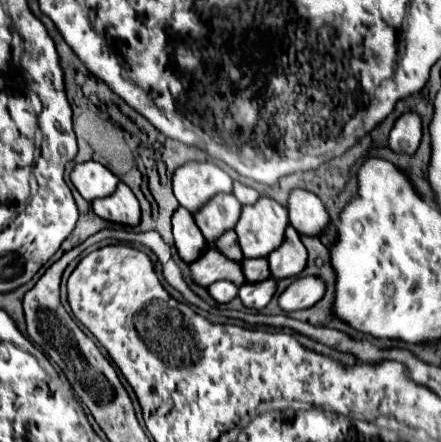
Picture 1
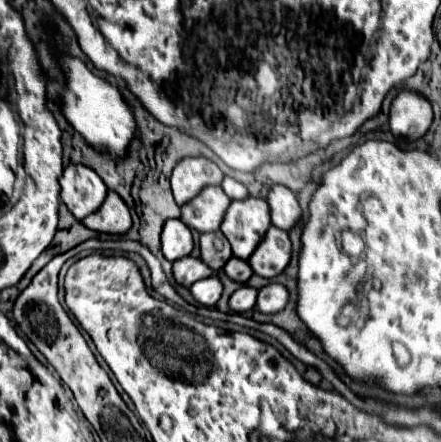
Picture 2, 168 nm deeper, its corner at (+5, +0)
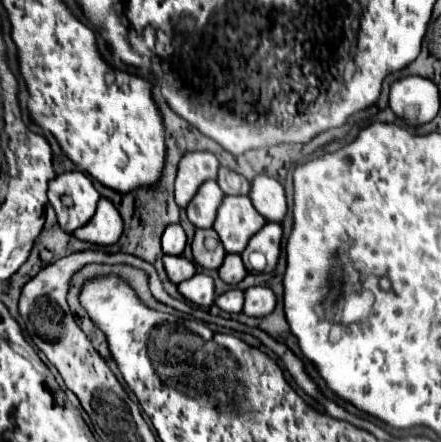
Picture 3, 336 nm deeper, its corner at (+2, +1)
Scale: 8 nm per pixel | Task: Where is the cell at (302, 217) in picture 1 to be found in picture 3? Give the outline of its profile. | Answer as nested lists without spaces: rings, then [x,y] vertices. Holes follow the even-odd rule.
[[[258,174],[248,192],[254,208],[270,222],[282,222],[286,216],[286,196],[278,180]]]

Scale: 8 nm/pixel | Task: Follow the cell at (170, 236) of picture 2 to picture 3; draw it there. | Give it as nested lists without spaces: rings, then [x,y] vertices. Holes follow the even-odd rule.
[[[170,224],[162,234],[162,250],[164,254],[180,256],[186,246],[186,234],[180,224]]]

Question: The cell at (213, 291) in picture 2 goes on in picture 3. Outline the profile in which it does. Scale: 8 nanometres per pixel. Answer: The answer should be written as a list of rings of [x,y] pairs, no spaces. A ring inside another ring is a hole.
[[[194,274],[178,284],[178,292],[192,304],[208,308],[214,302],[214,280],[208,274]]]

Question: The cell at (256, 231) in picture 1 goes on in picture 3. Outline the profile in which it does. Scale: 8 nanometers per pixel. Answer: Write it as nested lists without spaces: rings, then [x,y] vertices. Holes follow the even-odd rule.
[[[226,196],[218,208],[214,230],[226,252],[240,254],[248,240],[266,224],[248,196]]]

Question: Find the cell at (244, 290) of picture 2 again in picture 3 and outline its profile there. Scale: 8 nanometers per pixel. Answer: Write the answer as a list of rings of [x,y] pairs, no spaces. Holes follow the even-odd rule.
[[[230,288],[228,292],[224,292],[222,296],[214,298],[214,304],[230,314],[238,314],[242,312],[242,304],[244,304],[244,292],[238,288]]]

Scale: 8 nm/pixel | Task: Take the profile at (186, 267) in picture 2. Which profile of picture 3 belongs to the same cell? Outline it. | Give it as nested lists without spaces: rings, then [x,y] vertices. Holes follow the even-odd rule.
[[[164,256],[162,262],[164,262],[164,270],[166,270],[168,278],[170,278],[174,284],[180,284],[180,282],[184,282],[184,280],[188,280],[190,276],[196,274],[194,264],[192,264],[190,260],[186,260],[184,256]]]

